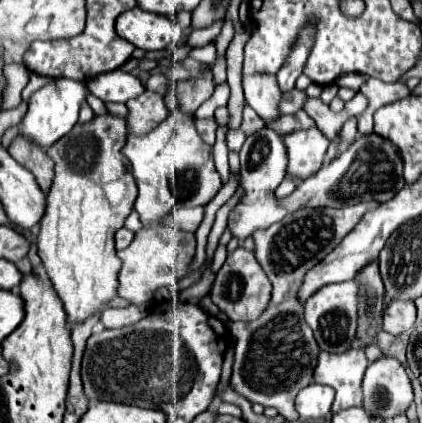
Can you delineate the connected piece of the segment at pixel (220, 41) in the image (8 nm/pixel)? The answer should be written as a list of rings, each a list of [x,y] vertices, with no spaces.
[[[230,18],[225,20],[220,34],[215,38],[214,45],[217,49],[216,60],[224,57],[224,54],[228,48],[229,43],[233,39],[235,34],[233,22]]]

